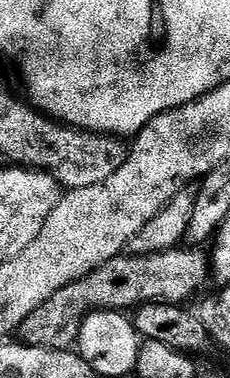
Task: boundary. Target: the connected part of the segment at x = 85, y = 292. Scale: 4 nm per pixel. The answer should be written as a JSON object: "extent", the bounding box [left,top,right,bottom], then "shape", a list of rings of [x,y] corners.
{"extent":[19,246,211,350],"shape":[[[176,246],[149,256],[122,254],[91,270],[82,280],[63,286],[39,310],[31,310],[22,322],[19,336],[31,346],[69,350],[76,345],[81,323],[93,312],[125,312],[142,304],[164,302],[184,305],[211,280],[211,260],[197,246]]]}

